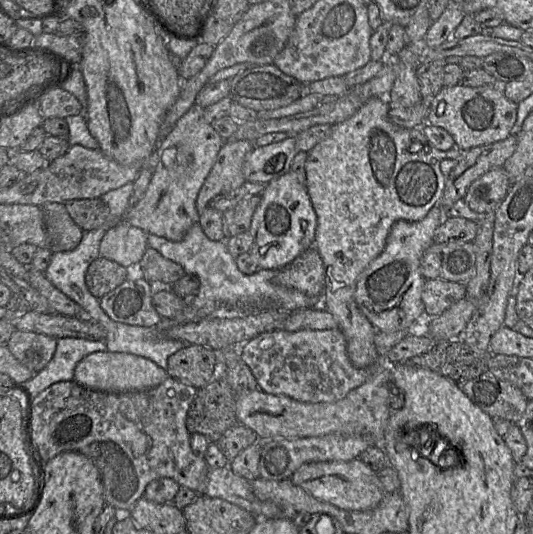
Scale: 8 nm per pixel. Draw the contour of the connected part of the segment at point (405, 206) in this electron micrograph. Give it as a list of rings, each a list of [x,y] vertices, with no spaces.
[[[371,97],[367,99],[353,116],[343,122],[331,126],[329,136],[315,145],[309,152],[307,152],[307,159],[305,162],[305,187],[317,217],[314,247],[319,253],[325,269],[325,288],[321,299],[321,306],[319,307],[331,313],[335,318],[336,322],[338,323],[338,328],[344,334],[346,339],[347,355],[351,363],[357,368],[367,368],[378,361],[378,353],[374,342],[377,330],[357,307],[354,299],[358,278],[364,269],[383,251],[386,238],[392,225],[396,221],[419,221],[423,219],[435,205],[438,205],[443,195],[446,179],[441,171],[441,163],[447,159],[456,160],[463,152],[456,146],[450,150],[441,151],[432,147],[428,143],[427,147],[423,147],[418,144],[418,141],[407,141],[411,137],[411,129],[406,129],[392,123],[388,117],[388,111],[389,103],[385,97]]]

